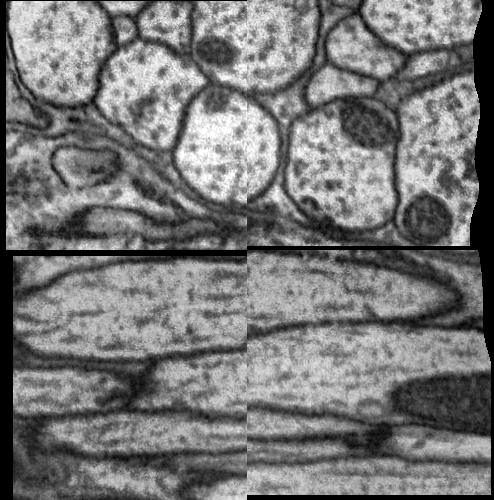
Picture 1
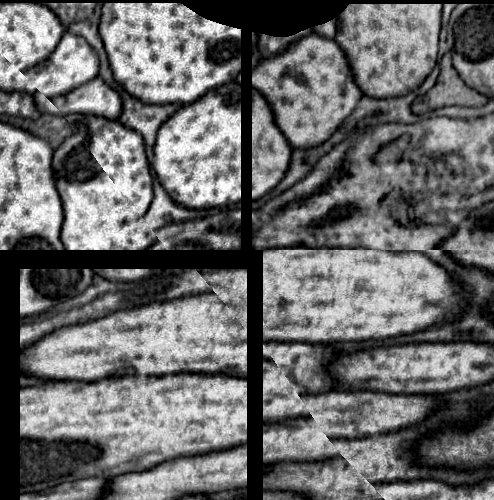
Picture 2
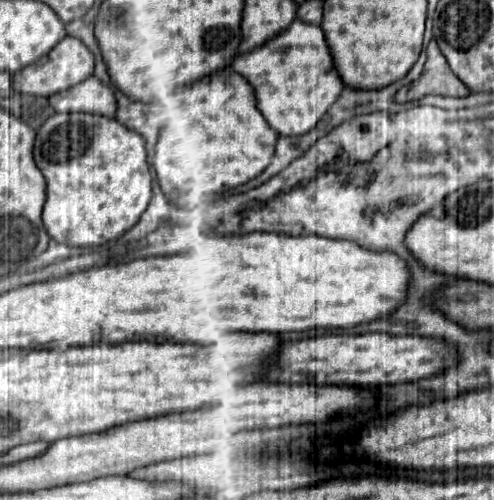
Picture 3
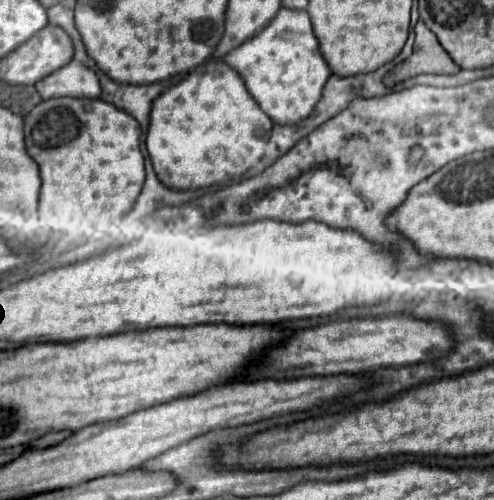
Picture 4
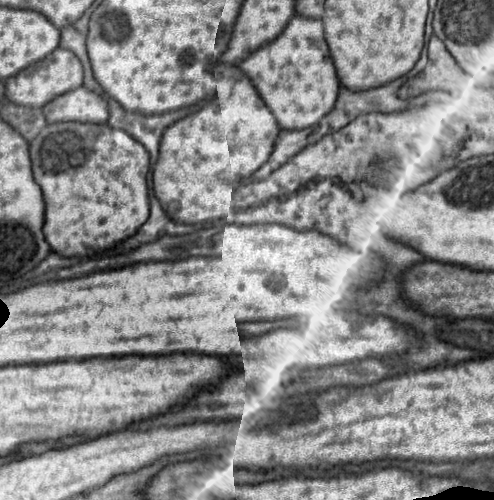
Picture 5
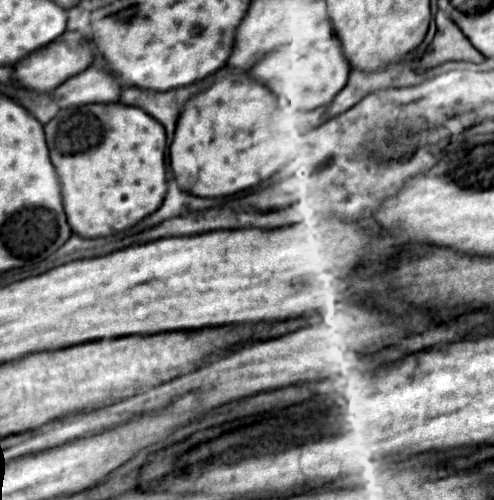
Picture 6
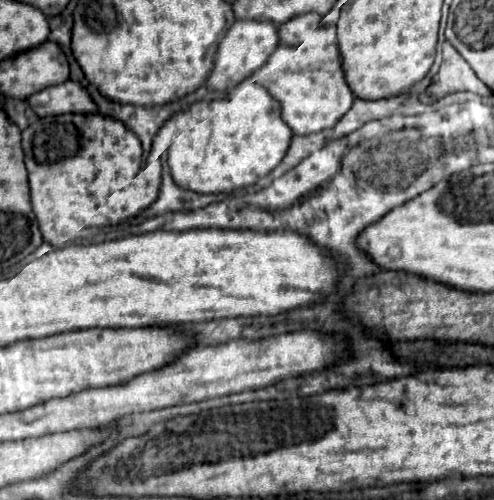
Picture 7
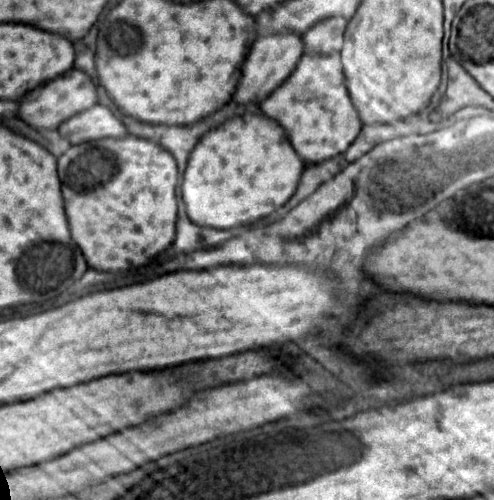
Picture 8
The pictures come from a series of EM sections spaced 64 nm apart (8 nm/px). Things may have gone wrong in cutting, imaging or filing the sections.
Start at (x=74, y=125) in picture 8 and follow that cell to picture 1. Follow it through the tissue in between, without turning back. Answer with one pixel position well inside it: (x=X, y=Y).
(x=329, y=82)

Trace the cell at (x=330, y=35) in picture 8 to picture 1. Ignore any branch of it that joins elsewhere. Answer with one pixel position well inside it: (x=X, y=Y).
(x=124, y=31)

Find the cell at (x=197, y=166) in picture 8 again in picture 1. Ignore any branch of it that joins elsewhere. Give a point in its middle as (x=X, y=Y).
(x=233, y=151)

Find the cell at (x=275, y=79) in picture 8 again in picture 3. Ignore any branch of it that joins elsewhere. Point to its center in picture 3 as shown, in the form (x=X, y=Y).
(x=268, y=12)

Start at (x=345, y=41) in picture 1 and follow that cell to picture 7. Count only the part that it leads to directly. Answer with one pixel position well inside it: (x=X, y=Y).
(x=39, y=69)

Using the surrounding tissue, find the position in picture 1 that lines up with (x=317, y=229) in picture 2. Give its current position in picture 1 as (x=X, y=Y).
(x=153, y=235)

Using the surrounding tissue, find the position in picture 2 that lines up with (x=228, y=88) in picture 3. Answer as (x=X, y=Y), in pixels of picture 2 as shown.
(x=231, y=104)

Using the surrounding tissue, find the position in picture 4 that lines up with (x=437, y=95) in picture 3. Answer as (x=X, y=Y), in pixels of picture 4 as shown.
(x=429, y=71)

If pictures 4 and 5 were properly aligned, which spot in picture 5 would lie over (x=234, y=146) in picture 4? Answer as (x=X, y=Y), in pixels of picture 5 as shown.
(x=243, y=148)

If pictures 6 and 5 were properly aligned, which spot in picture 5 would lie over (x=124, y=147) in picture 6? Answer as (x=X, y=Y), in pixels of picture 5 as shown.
(x=106, y=169)

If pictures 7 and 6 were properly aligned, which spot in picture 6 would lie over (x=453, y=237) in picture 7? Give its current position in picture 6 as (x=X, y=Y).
(x=457, y=207)

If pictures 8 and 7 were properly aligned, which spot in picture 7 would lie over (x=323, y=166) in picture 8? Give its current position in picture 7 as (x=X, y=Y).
(x=309, y=140)

